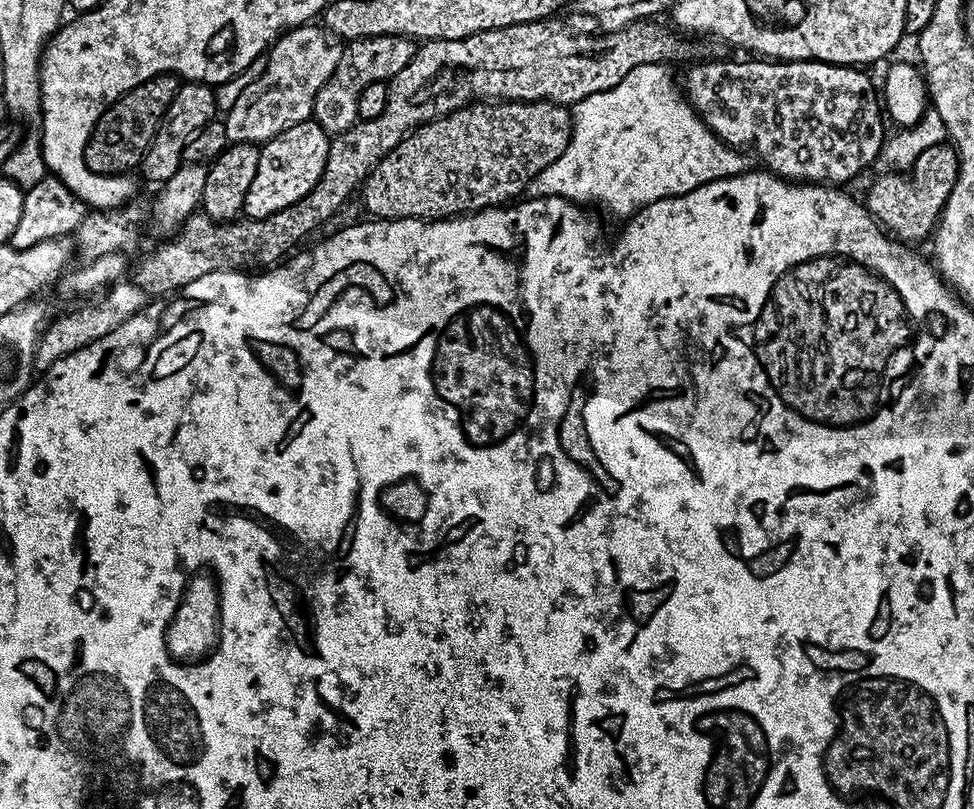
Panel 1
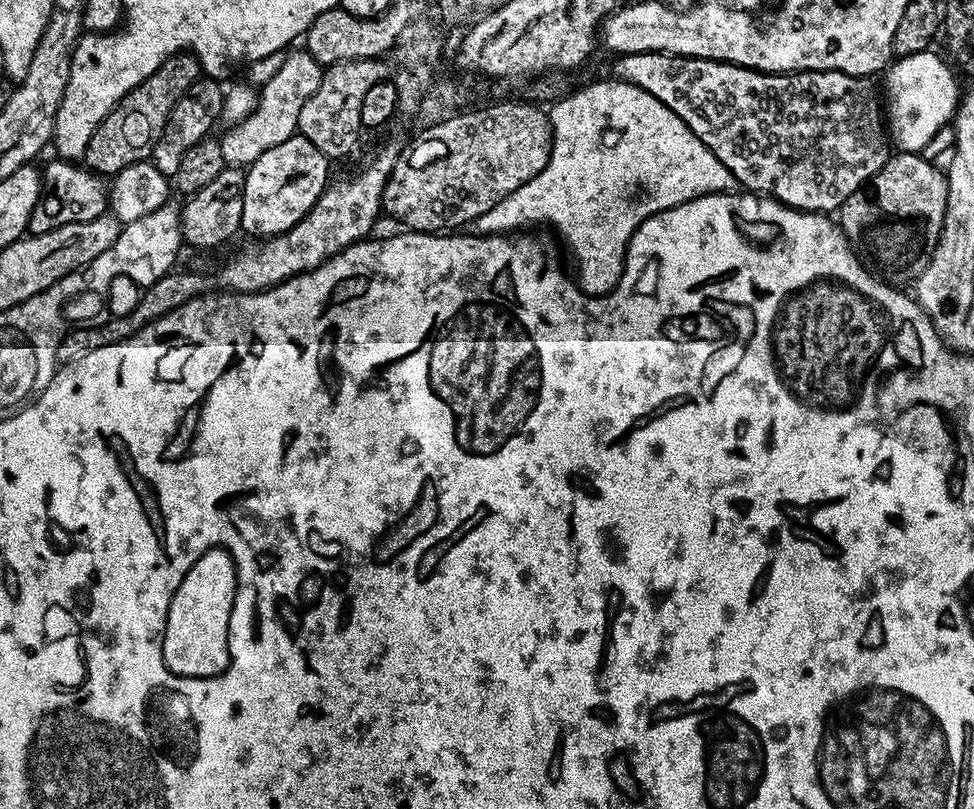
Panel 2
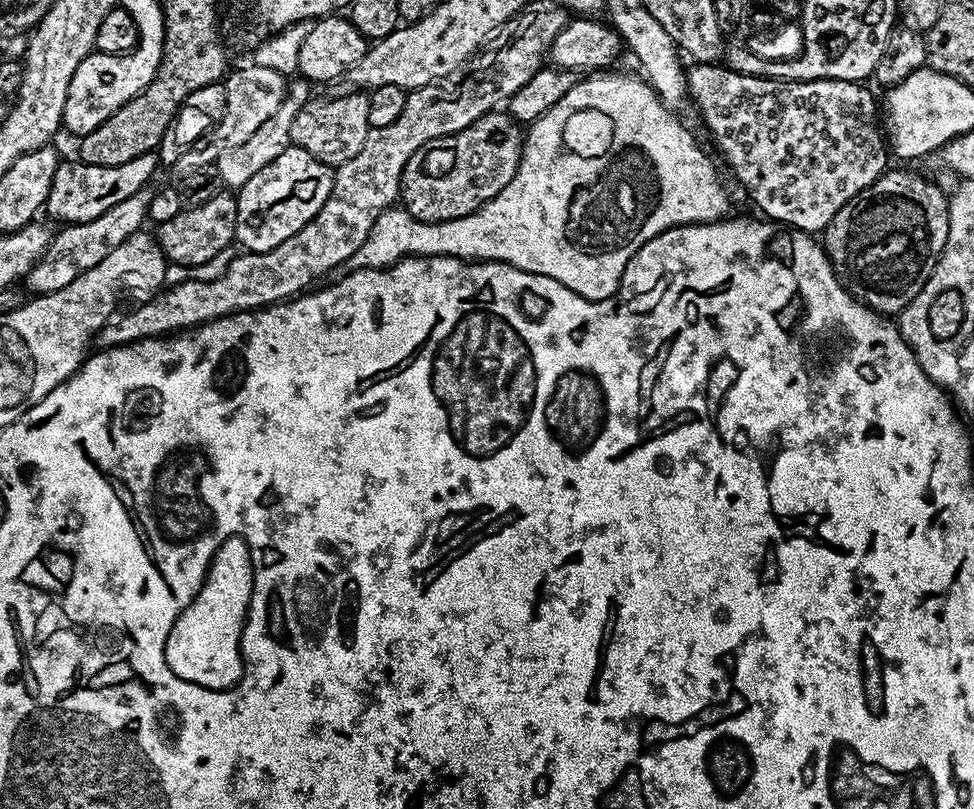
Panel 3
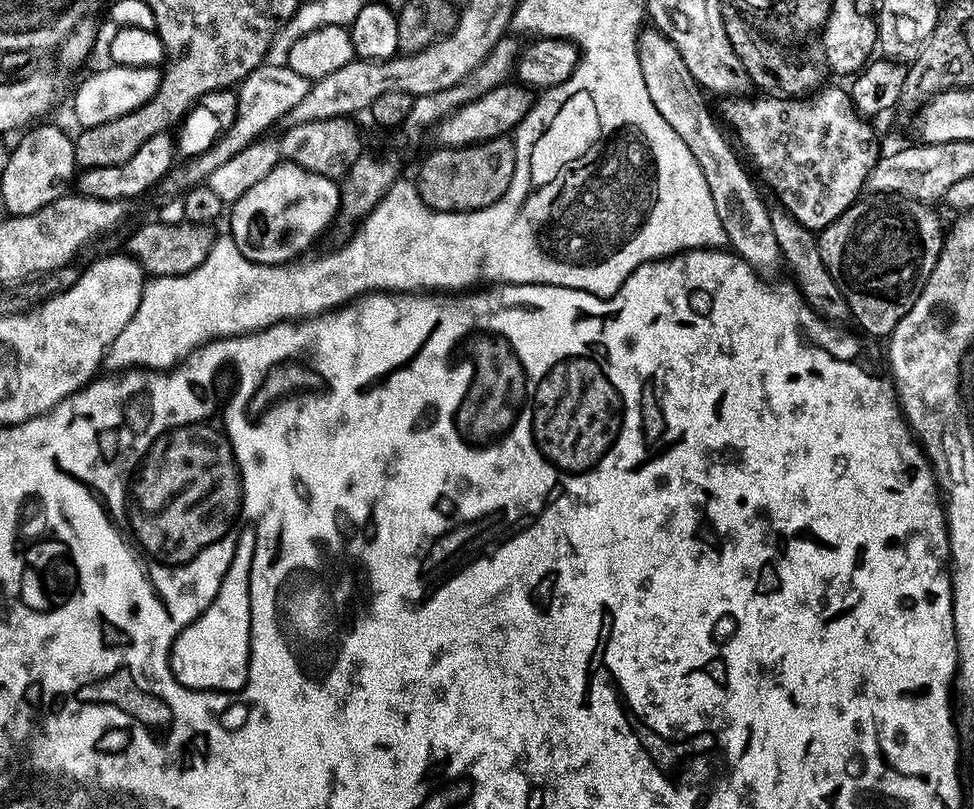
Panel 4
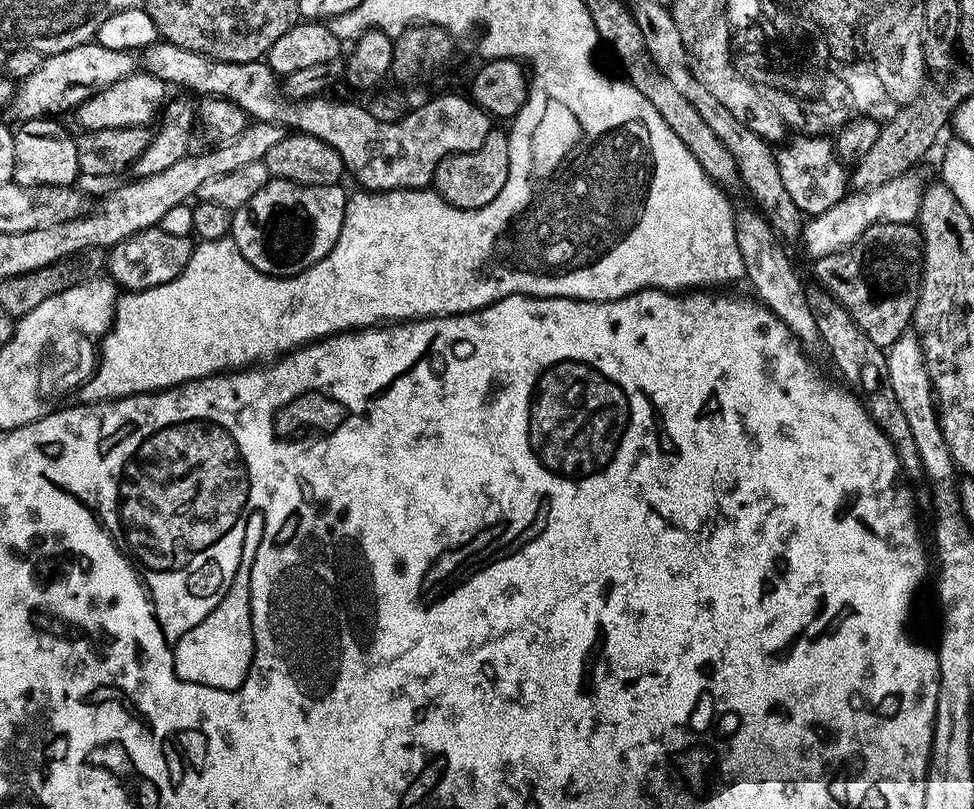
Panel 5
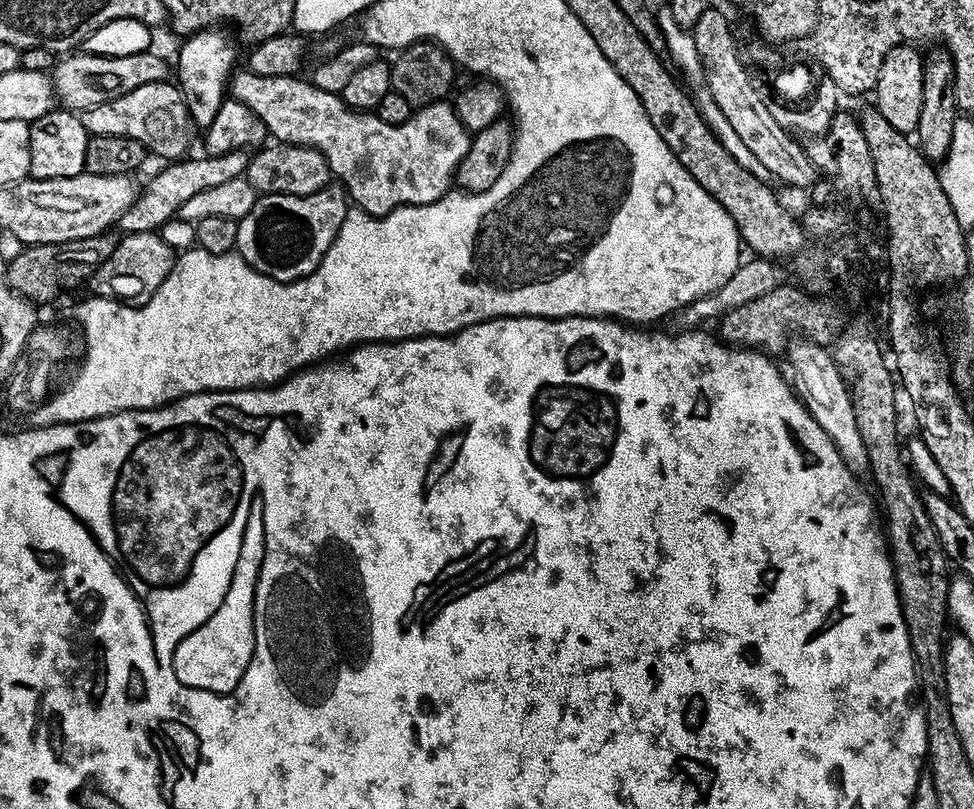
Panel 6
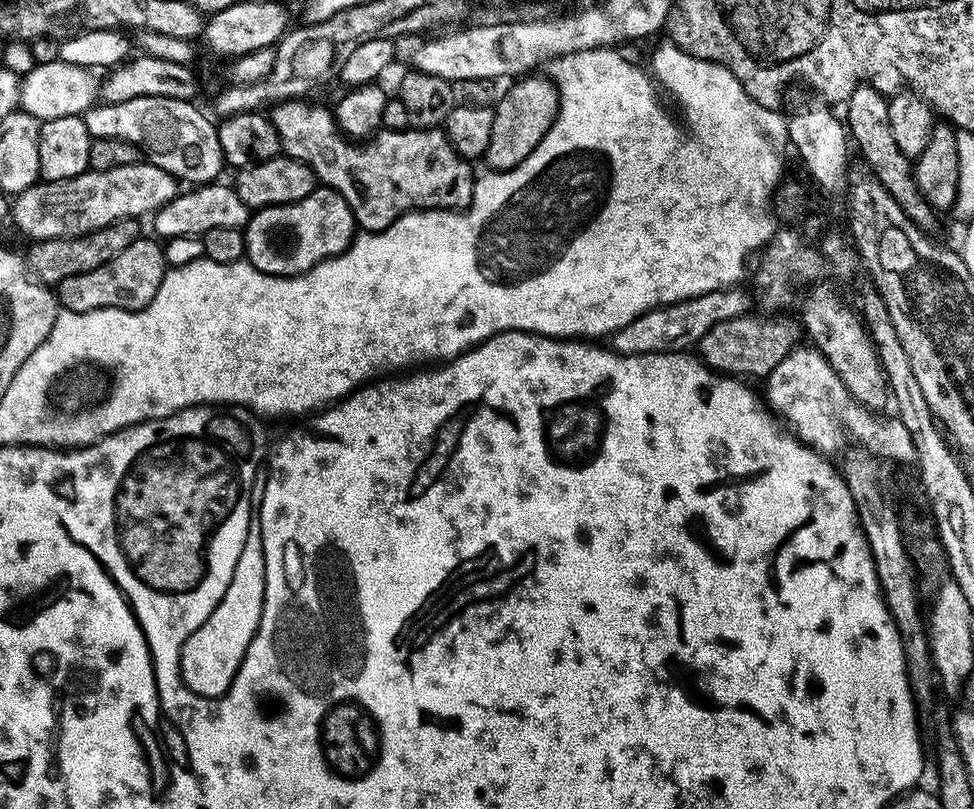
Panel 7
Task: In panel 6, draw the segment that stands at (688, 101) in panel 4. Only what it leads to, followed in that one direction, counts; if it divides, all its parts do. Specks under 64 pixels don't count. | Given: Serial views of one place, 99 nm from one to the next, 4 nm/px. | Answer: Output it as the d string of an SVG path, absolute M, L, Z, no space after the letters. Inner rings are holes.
M807 336L789 339L786 357L796 374L795 387L801 392L802 399L815 421L830 435L836 448L842 454L844 464L857 476L869 471L869 456L862 436L856 426L856 414L852 395L845 375L833 358L833 353Z

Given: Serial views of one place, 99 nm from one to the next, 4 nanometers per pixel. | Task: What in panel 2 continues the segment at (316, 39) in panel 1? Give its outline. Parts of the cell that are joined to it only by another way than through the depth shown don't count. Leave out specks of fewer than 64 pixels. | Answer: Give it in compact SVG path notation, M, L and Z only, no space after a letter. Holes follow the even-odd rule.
M307 50L291 52L285 55L278 74L274 74L274 78L270 78L270 82L259 89L256 109L240 124L231 125L225 131L228 132L225 136L219 137L225 165L247 169L255 160L262 158L266 150L274 150L274 146L286 142L286 138L297 135L298 116L302 114L302 106L306 106L314 90L318 90L325 69Z

